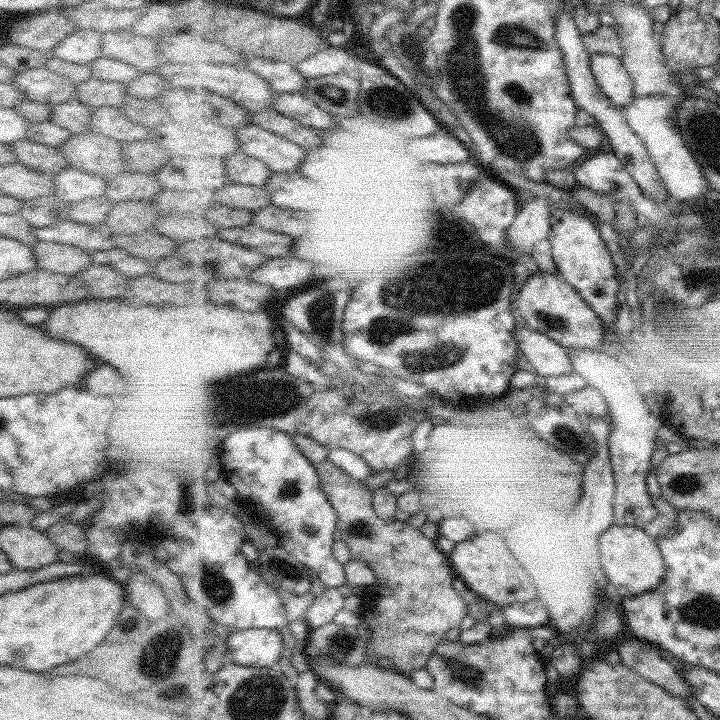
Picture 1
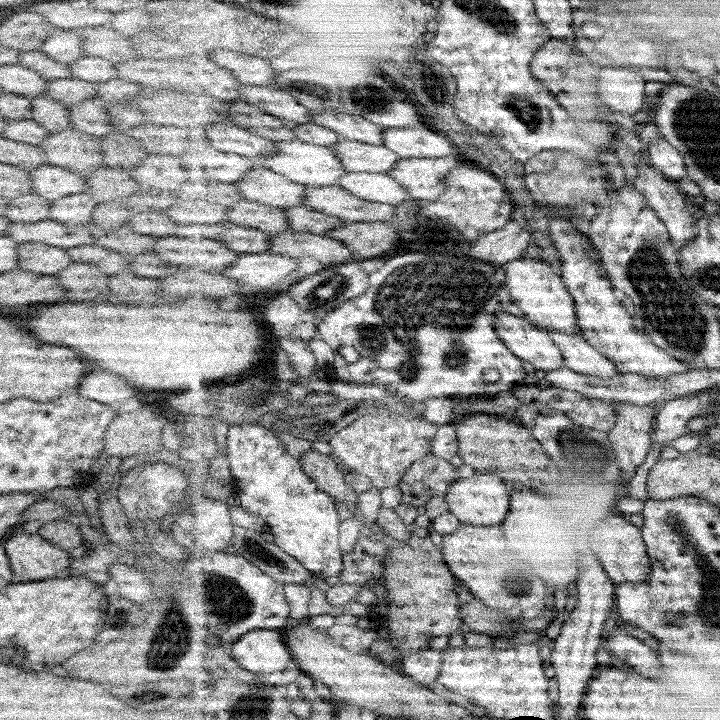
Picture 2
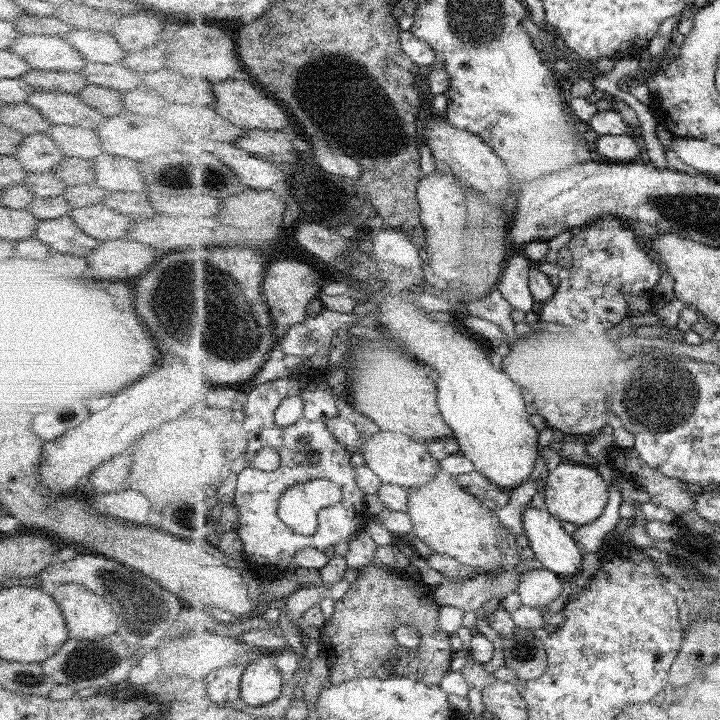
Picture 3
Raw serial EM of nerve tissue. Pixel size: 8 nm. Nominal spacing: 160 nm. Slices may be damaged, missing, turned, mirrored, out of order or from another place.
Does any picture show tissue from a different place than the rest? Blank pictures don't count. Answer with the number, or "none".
none

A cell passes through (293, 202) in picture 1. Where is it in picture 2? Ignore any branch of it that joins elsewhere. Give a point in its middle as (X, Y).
(262, 186)

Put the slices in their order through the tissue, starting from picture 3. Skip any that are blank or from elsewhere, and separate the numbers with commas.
3, 2, 1

